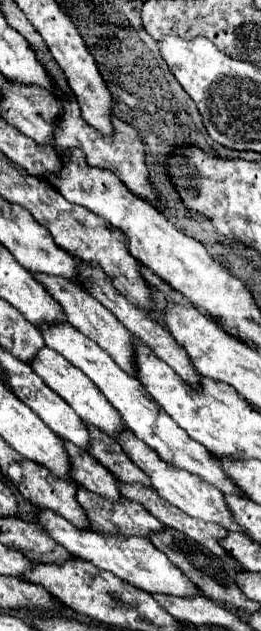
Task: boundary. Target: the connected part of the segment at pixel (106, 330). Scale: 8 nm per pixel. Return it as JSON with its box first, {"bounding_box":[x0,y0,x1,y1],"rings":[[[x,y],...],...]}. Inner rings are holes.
{"bounding_box":[34,274,134,376],"rings":[[[34,274],[34,278],[46,288],[46,292],[60,304],[62,312],[66,314],[66,320],[78,328],[84,336],[88,336],[90,340],[94,340],[104,352],[110,354],[110,358],[124,370],[130,372],[134,376],[132,370],[132,334],[118,322],[118,318],[106,310],[96,298],[92,298],[86,290],[82,290],[82,286],[76,286],[74,282],[70,282],[68,278],[54,278],[48,274]]]}

